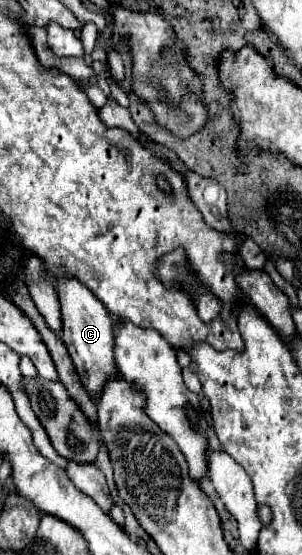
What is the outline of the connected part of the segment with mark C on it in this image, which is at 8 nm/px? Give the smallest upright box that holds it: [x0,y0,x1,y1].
[56,273,120,399]

